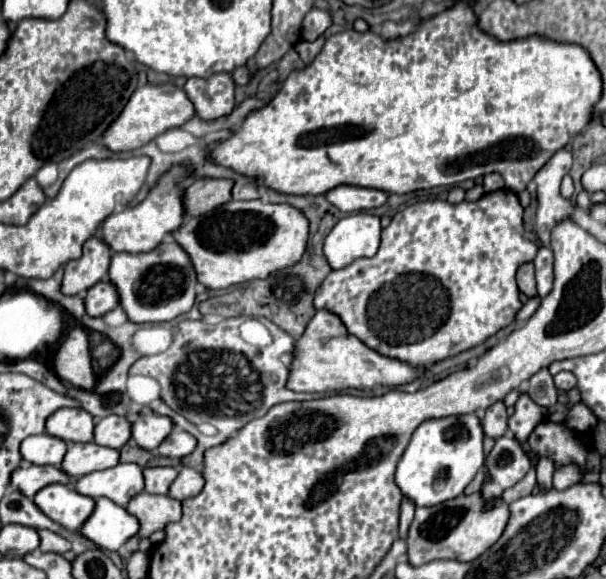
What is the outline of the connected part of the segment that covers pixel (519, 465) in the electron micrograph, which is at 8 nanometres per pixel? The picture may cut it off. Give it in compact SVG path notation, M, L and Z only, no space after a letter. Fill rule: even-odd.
M505 433L503 437L495 439L495 447L485 465L491 473L491 481L485 481L481 493L487 501L491 501L501 497L503 489L513 487L525 477L525 473L531 469L531 459L519 441L511 433Z

